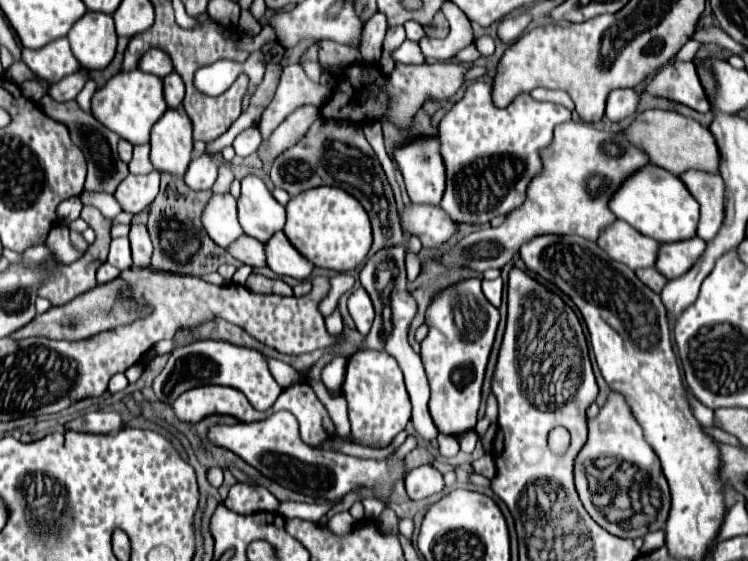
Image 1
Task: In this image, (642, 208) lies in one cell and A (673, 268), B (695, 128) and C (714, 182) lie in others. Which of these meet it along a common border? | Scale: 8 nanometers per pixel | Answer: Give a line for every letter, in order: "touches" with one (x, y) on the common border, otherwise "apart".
A: touches (678, 240)
B: touches (665, 169)
C: touches (695, 200)

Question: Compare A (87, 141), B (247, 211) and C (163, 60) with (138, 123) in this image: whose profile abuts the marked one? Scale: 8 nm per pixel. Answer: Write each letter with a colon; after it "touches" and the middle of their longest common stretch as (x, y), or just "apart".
A: touches (105, 125)
B: apart
C: touches (149, 73)

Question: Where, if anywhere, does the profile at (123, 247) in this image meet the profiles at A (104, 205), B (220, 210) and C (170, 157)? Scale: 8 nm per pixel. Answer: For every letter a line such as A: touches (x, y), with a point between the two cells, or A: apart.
A: apart
B: apart
C: apart

